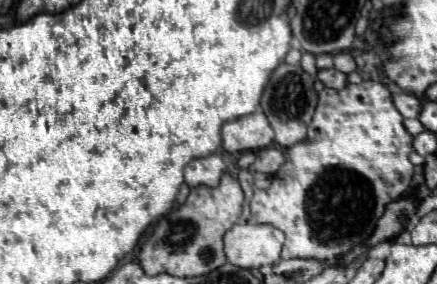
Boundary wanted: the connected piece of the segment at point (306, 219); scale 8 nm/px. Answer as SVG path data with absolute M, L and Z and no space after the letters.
M364 80L360 84L346 84L344 88L340 90L334 90L334 88L324 88L322 92L318 92L318 106L316 106L316 112L312 116L312 124L308 124L308 140L300 140L300 144L294 144L292 148L286 148L284 150L284 156L288 156L288 160L282 164L282 168L272 176L272 184L270 188L266 190L256 190L254 192L254 198L250 200L250 210L252 210L252 218L258 222L258 224L272 224L276 228L280 228L284 234L286 234L286 242L284 242L284 248L282 248L282 258L288 260L288 258L318 258L318 260L326 260L330 264L336 264L336 256L340 254L348 254L354 246L358 246L360 242L364 242L374 226L376 226L376 220L382 216L384 212L384 206L392 200L396 200L398 196L402 196L408 186L410 186L410 180L412 180L412 162L410 162L410 152L412 152L412 136L404 130L402 126L402 114L394 108L392 104L392 98L390 98L390 92L384 84L380 82L372 82L372 80Z

